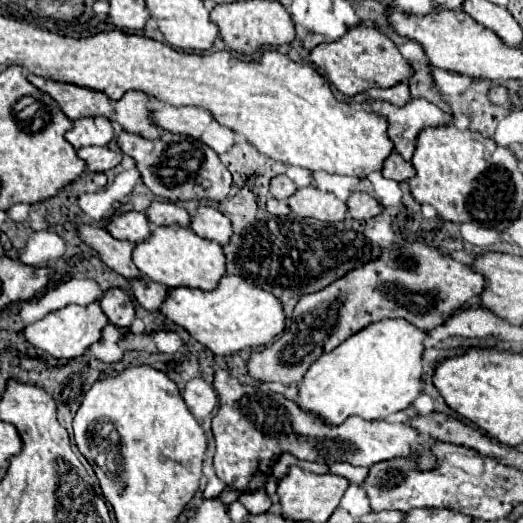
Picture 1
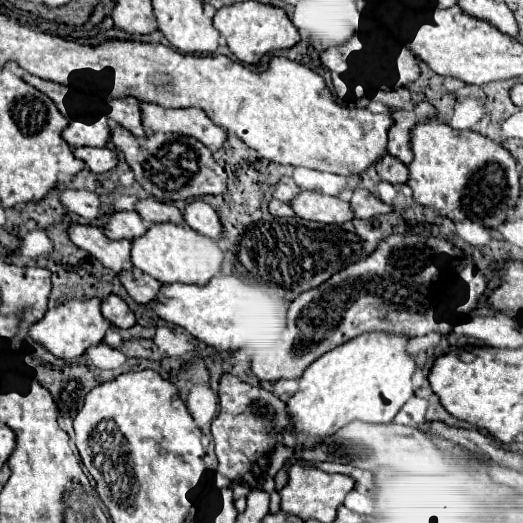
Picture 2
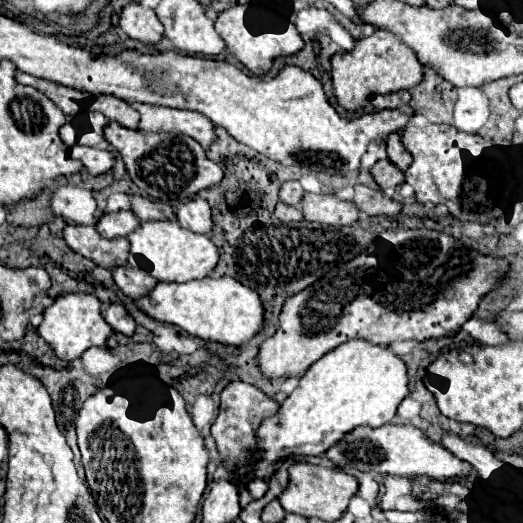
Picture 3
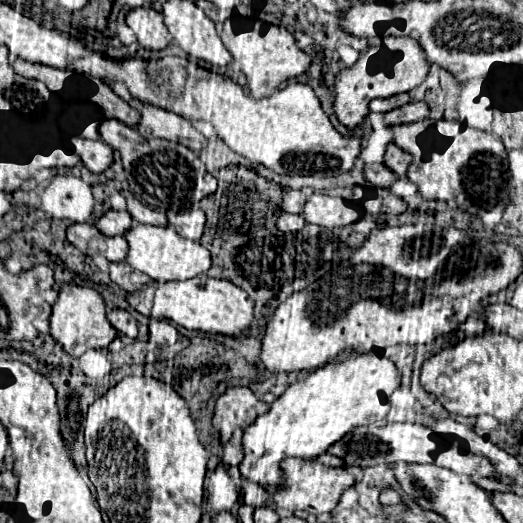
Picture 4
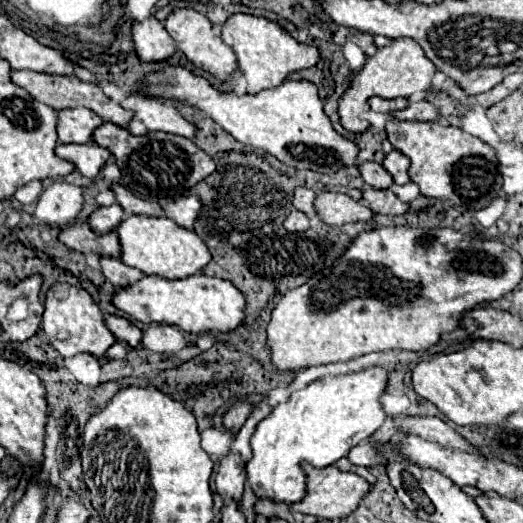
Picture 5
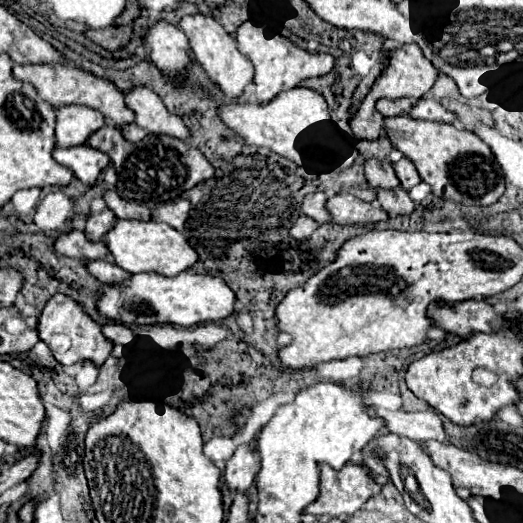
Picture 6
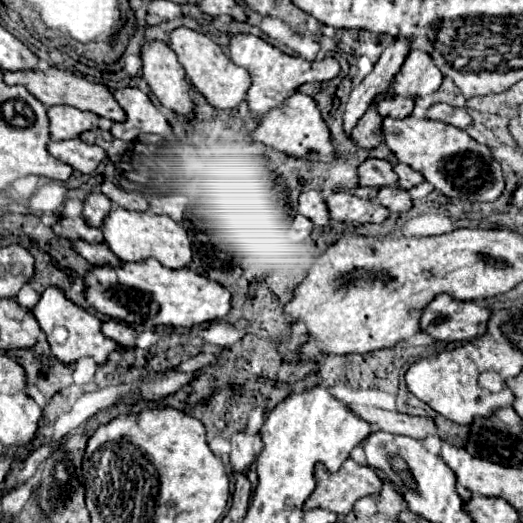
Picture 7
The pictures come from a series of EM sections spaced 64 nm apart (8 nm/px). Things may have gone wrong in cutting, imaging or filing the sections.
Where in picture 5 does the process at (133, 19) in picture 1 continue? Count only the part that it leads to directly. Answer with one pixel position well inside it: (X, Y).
(155, 44)

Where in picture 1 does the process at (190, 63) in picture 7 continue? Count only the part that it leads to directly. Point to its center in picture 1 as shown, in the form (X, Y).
(181, 16)

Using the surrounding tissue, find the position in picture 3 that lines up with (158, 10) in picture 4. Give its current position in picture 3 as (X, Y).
(156, 13)

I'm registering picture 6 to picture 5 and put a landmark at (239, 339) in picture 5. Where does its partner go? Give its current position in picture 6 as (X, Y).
(237, 335)

